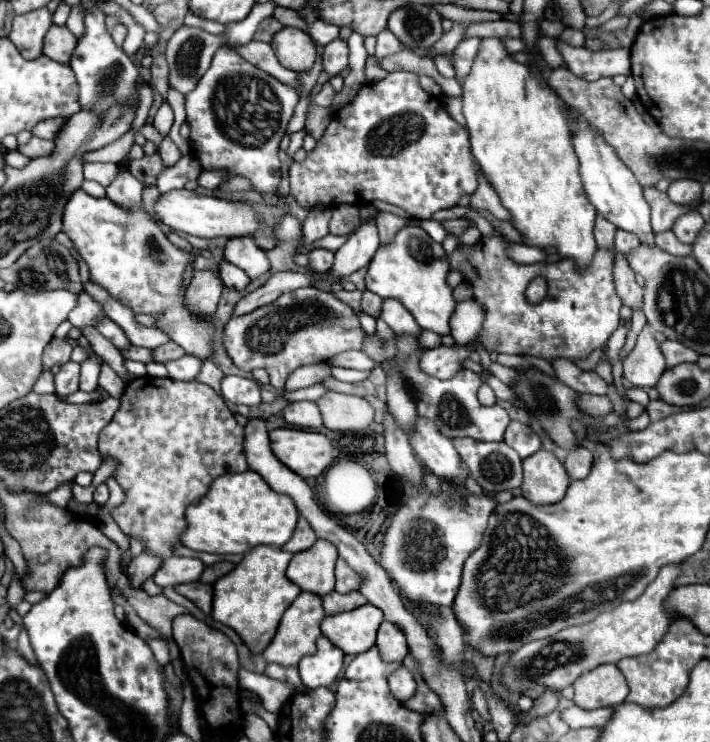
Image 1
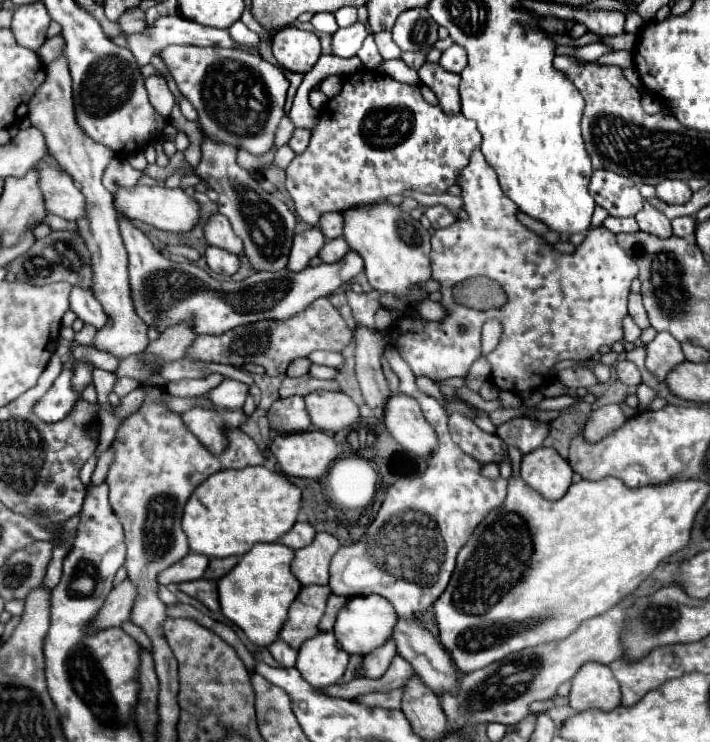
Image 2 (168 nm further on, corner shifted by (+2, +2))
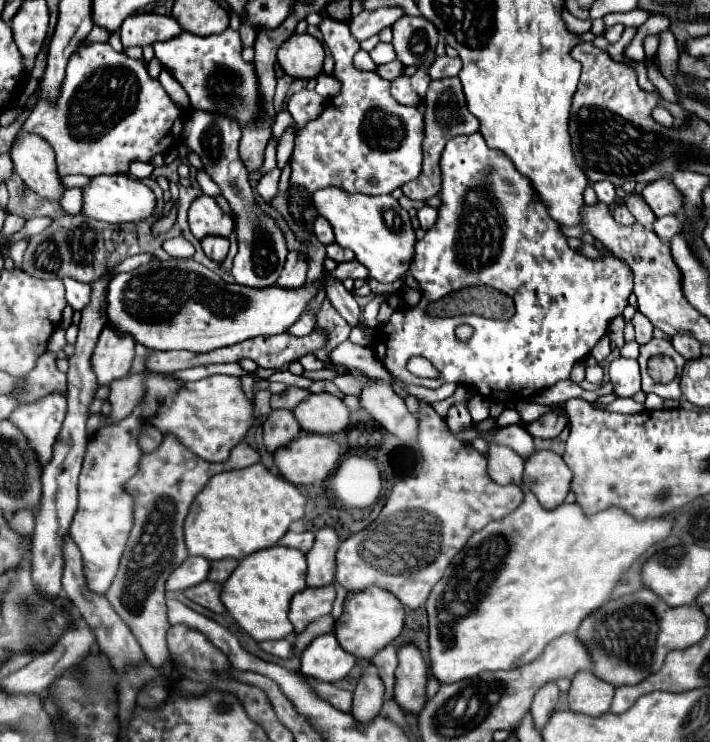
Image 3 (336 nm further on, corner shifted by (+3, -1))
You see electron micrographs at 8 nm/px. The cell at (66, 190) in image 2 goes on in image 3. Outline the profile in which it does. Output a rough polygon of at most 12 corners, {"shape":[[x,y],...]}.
{"shape":[[17,133],[11,161],[41,197],[61,201],[55,153],[37,133]]}

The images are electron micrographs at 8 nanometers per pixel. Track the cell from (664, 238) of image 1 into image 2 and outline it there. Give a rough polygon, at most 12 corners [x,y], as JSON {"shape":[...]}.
{"shape":[[648,202],[636,220],[642,232],[672,236],[670,220]]}

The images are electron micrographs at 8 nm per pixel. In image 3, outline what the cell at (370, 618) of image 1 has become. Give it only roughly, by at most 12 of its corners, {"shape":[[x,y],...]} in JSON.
{"shape":[[377,585],[349,591],[341,647],[371,659],[399,637],[405,611]]}

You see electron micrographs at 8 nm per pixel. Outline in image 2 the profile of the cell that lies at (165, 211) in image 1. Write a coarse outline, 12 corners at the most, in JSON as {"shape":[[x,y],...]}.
{"shape":[[120,188],[116,210],[168,232],[190,232],[200,204],[182,188]]}

